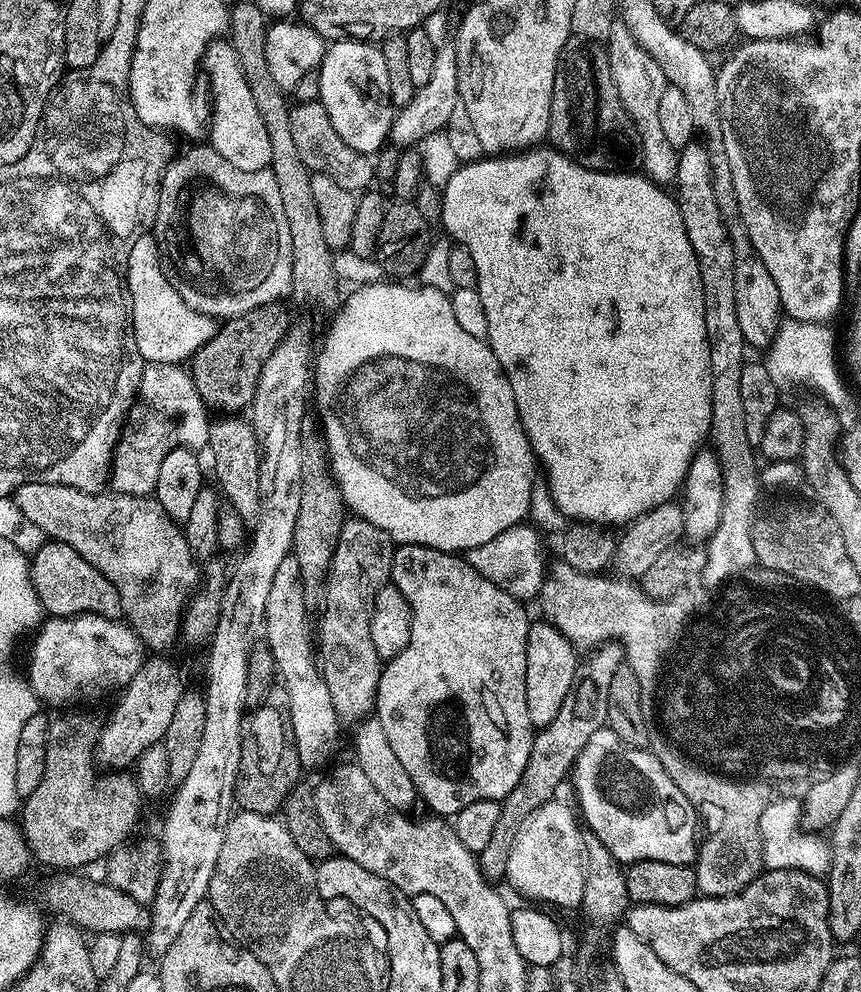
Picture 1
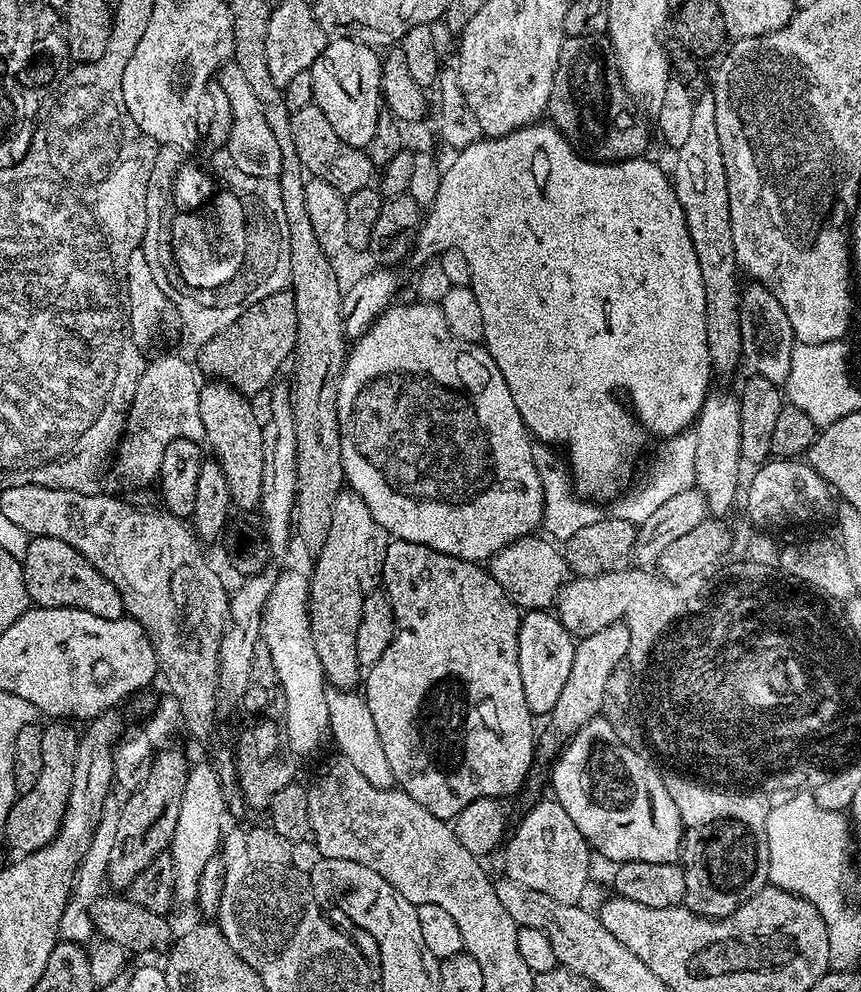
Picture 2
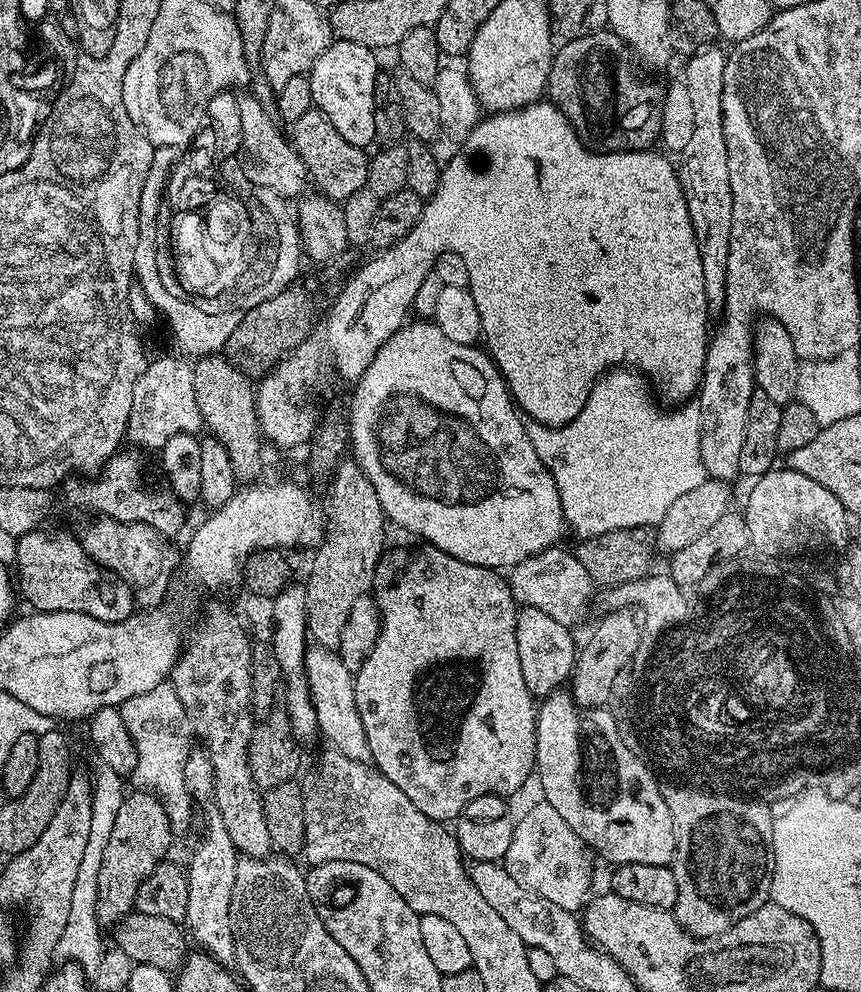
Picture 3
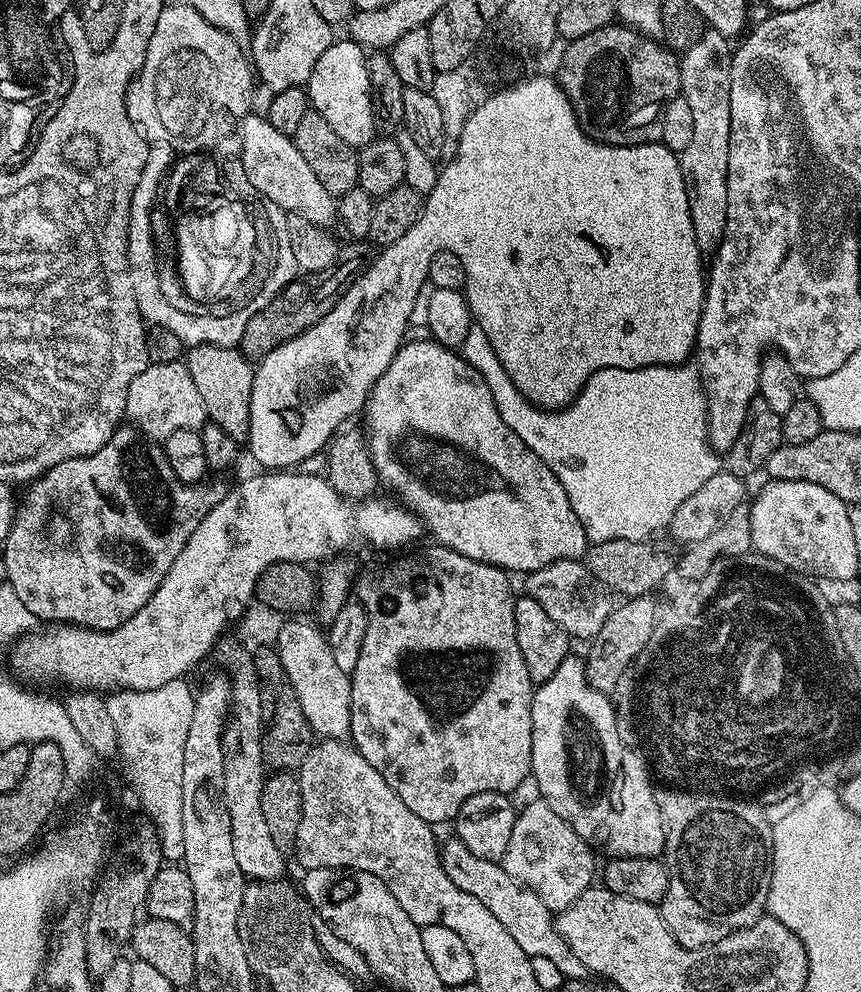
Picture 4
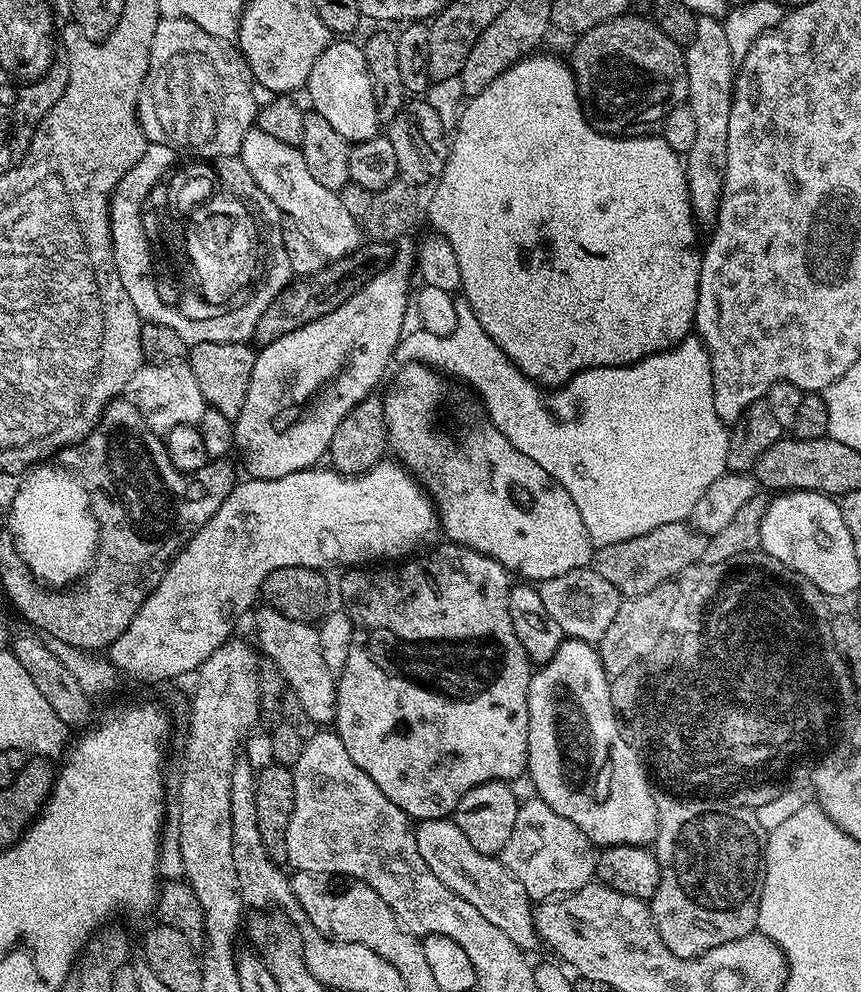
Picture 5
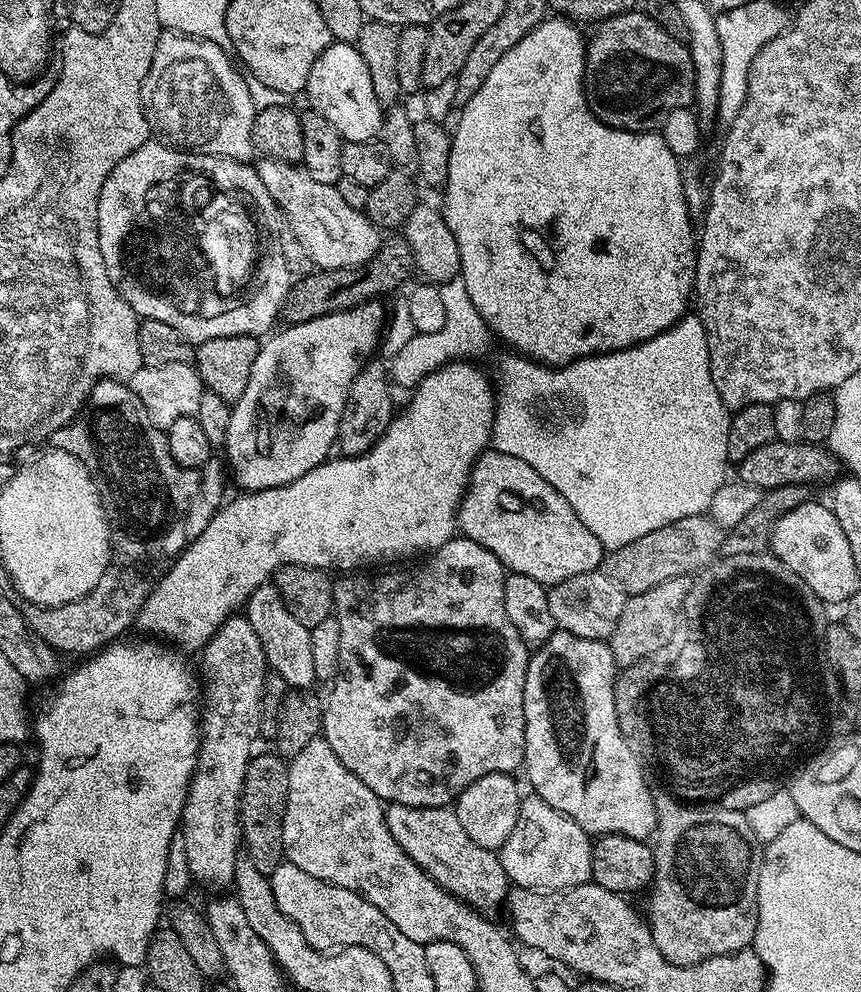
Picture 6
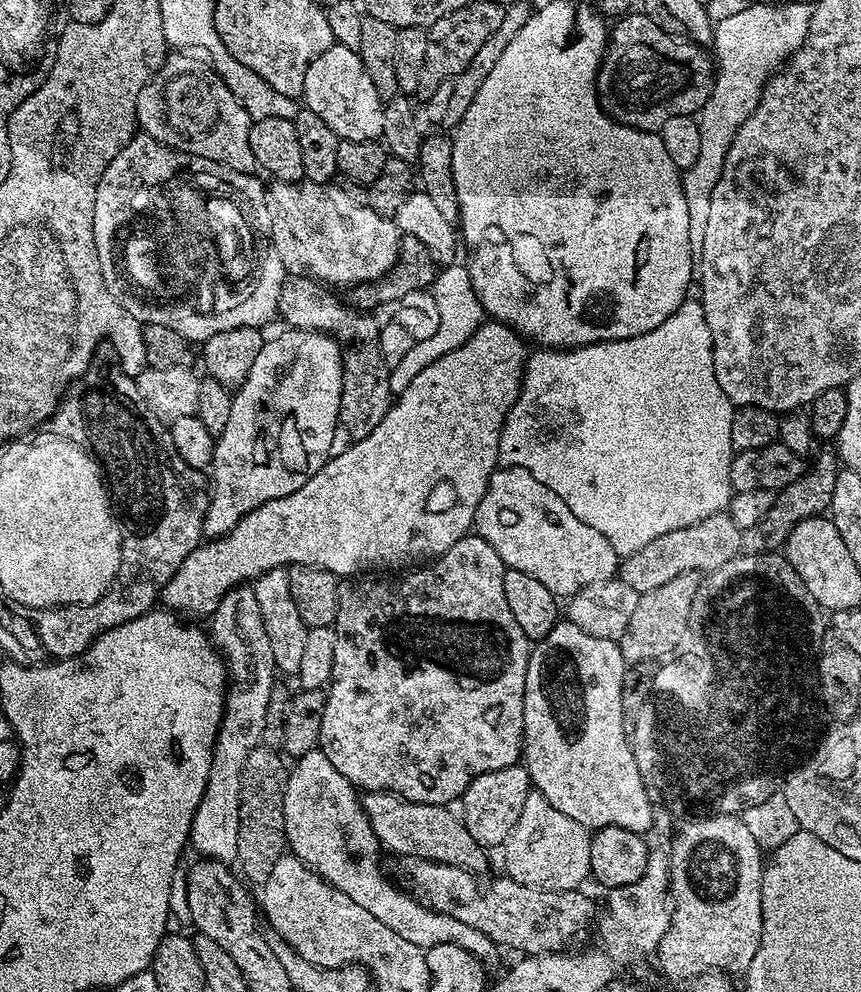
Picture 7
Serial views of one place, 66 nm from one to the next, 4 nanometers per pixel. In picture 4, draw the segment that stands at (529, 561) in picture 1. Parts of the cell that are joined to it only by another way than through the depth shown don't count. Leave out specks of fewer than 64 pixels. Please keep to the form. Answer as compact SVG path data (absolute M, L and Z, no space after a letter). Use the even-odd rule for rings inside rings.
M559 560L553 564L542 566L538 570L527 573L523 591L534 598L568 632L569 637L576 636L583 642L591 641L592 637L602 630L606 618L614 607L613 597L598 578L589 574L587 567L580 560Z

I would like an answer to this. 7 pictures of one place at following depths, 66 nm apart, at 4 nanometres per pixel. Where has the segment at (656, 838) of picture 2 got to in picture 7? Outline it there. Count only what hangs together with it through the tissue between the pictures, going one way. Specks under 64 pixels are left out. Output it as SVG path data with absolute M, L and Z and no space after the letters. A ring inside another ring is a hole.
M566 618L561 619L541 640L531 645L526 670L524 695L524 750L522 763L532 779L532 787L541 792L566 818L574 818L584 828L595 830L606 826L622 826L622 830L647 833L652 824L654 805L649 788L638 774L638 762L623 729L620 678L625 674L619 643L594 638Z

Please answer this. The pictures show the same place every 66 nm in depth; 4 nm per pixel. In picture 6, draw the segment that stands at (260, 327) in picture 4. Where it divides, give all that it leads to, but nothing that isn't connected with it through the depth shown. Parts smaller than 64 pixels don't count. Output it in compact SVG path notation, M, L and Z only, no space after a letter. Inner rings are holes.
M396 234L392 241L381 243L380 249L361 268L343 268L342 270L316 270L305 275L301 282L293 283L288 289L288 298L284 302L282 316L288 324L310 322L319 316L345 312L347 308L357 308L365 300L375 300L379 292L392 292L408 275L413 275L414 263L412 251L403 235Z

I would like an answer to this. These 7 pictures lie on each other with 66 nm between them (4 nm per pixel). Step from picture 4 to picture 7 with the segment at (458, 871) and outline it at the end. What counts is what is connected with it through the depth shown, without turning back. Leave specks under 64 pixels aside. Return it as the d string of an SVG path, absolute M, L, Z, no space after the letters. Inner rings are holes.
M364 792L362 796L364 813L370 822L374 834L380 839L381 845L392 852L397 852L400 858L415 858L418 860L433 860L439 864L453 864L465 868L467 872L484 874L488 868L489 853L474 838L470 838L470 830L466 830L463 819L451 807L442 804L423 804L413 800L403 800L394 792Z

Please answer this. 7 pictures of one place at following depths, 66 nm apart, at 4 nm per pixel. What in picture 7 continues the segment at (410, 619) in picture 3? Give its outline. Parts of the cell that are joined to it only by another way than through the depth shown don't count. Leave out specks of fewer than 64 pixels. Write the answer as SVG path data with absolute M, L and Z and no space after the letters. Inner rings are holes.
M478 535L463 536L450 550L437 556L427 566L405 571L397 580L364 580L368 578L344 578L338 586L338 614L334 638L334 670L326 688L328 701L322 714L319 751L330 758L334 770L342 774L358 790L364 792L394 792L403 800L423 804L451 805L459 801L468 784L476 776L490 770L502 770L511 764L521 763L524 750L524 695L526 694L526 670L530 641L522 634L522 626L514 619L506 602L502 587L504 563L498 558L498 550Z

